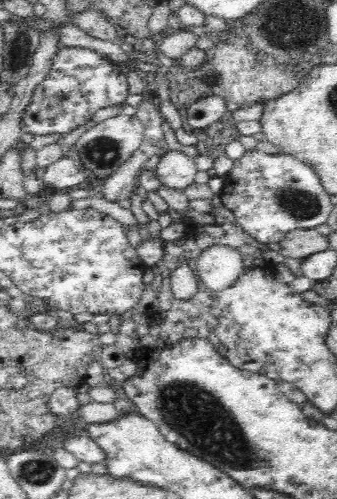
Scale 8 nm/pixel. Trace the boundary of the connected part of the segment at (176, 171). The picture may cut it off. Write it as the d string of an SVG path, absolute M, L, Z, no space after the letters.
M171 151L161 159L154 173L162 186L184 193L195 183L196 172L198 167L194 159L182 152Z

